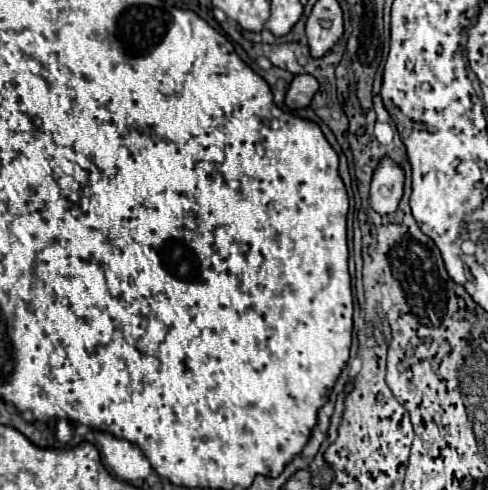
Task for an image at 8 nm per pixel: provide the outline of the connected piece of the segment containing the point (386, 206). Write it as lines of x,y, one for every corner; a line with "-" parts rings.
382,157
370,185
370,205
376,213
394,213
404,193
404,169
390,157

